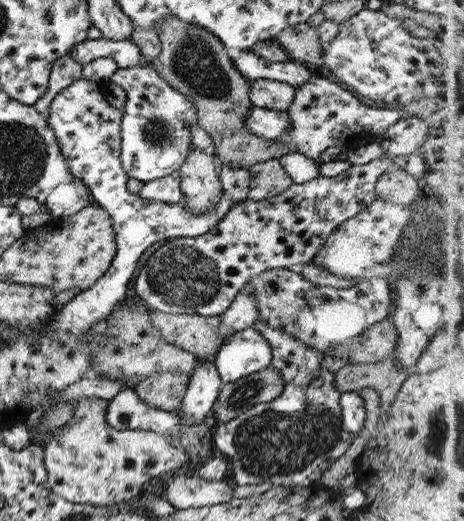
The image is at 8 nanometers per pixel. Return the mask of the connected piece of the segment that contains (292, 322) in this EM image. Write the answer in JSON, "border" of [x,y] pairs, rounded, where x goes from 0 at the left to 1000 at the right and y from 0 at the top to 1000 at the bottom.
{"border":[[[608,512],[578,516],[541,532],[524,555],[550,570],[554,610],[567,612],[569,622],[638,649],[644,656],[692,678],[709,666],[735,664],[746,653],[763,653],[776,637],[838,608],[847,593],[845,543],[830,534],[776,539],[767,547],[741,555],[726,551],[690,553],[685,547],[672,547],[670,539],[659,539],[640,514]]]}

